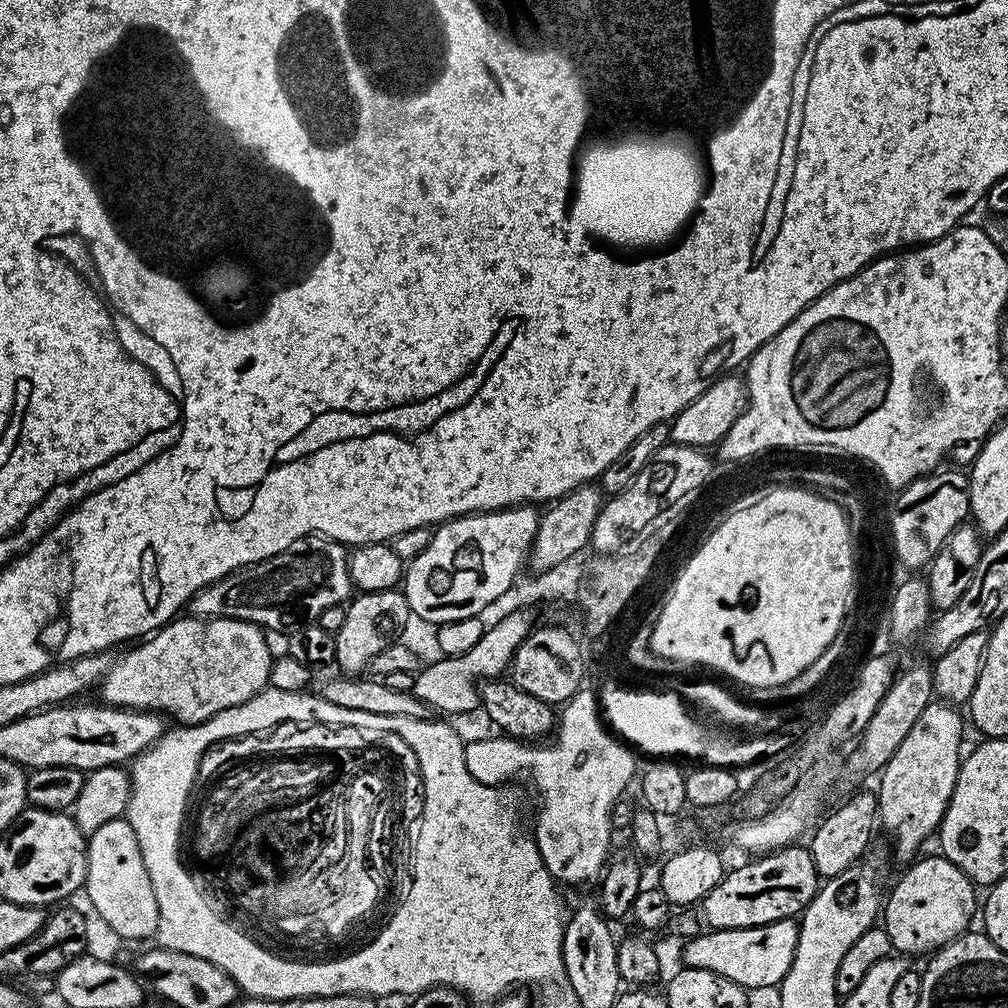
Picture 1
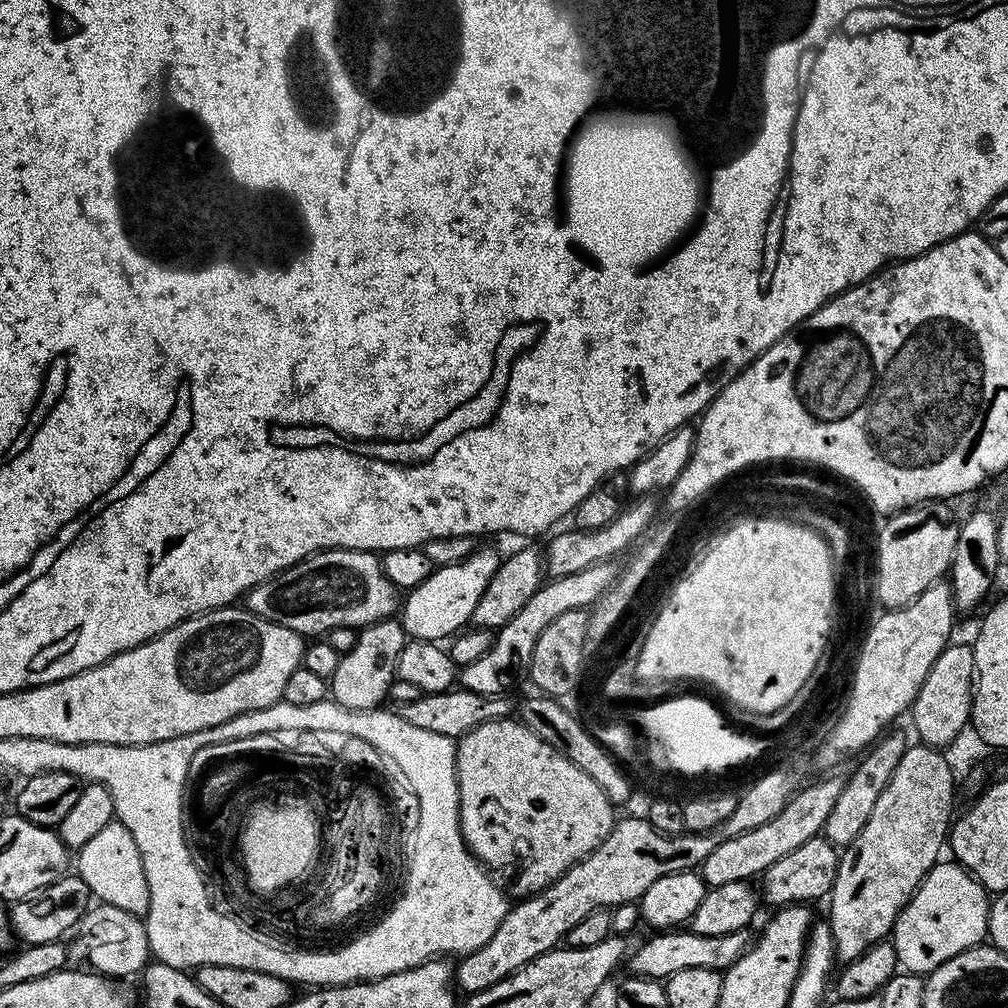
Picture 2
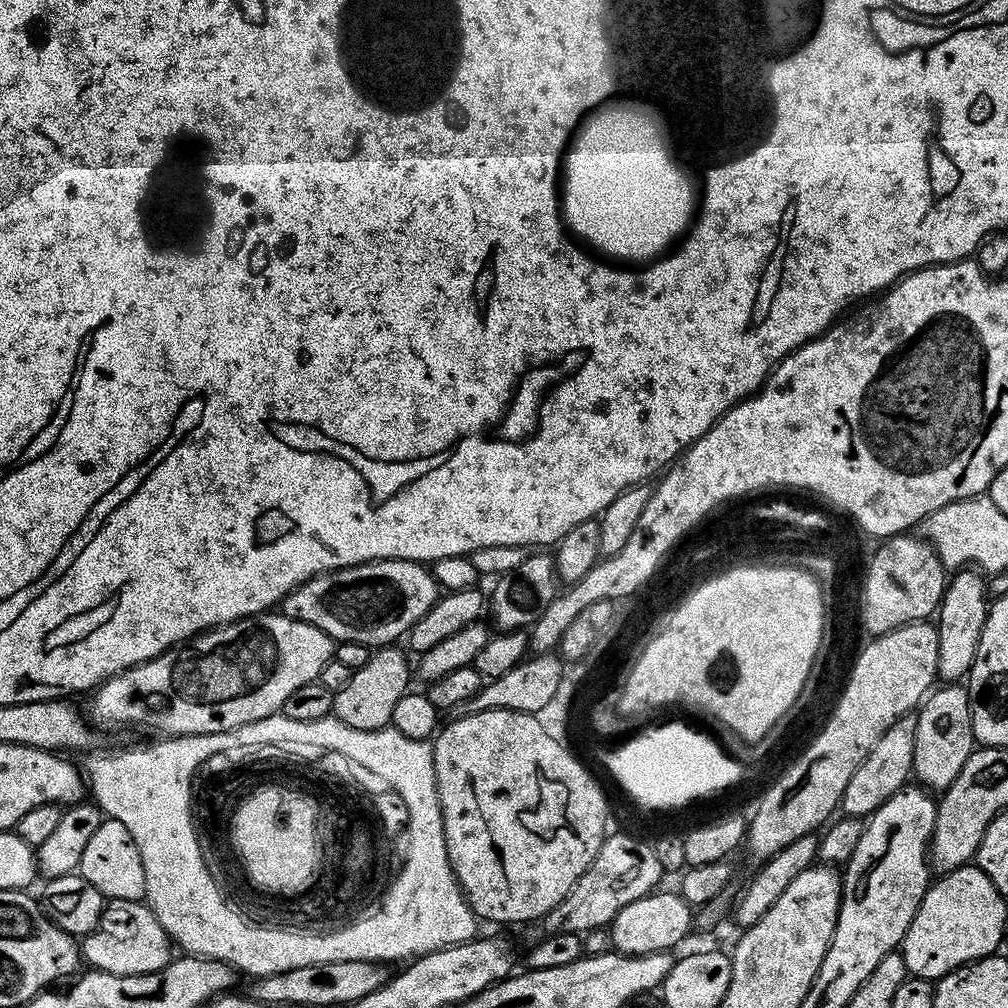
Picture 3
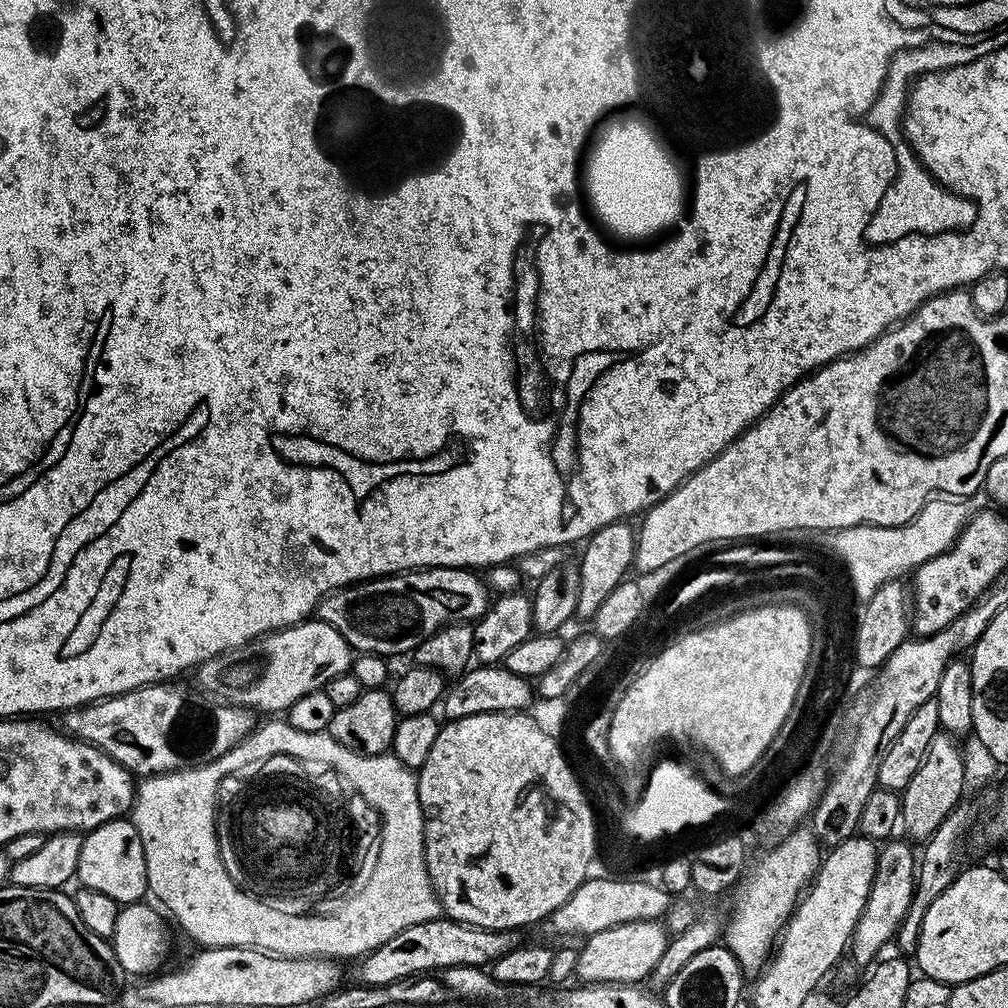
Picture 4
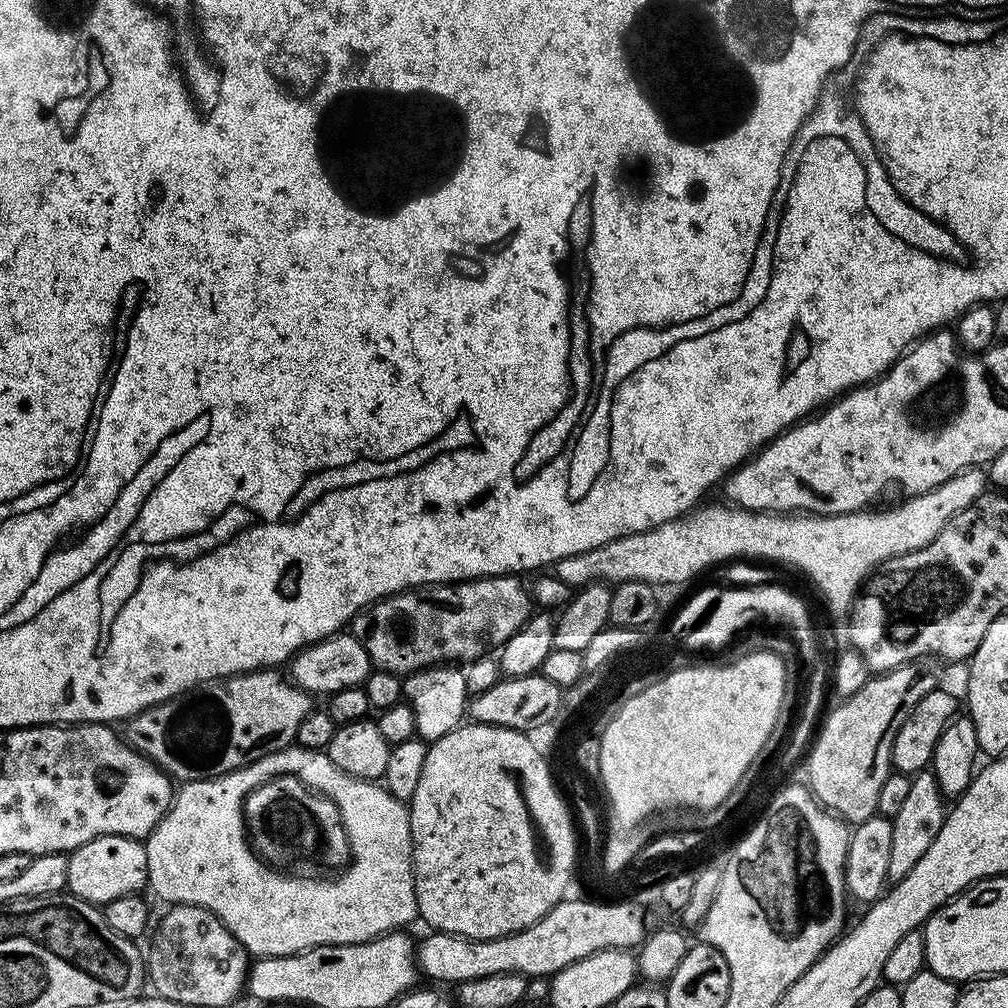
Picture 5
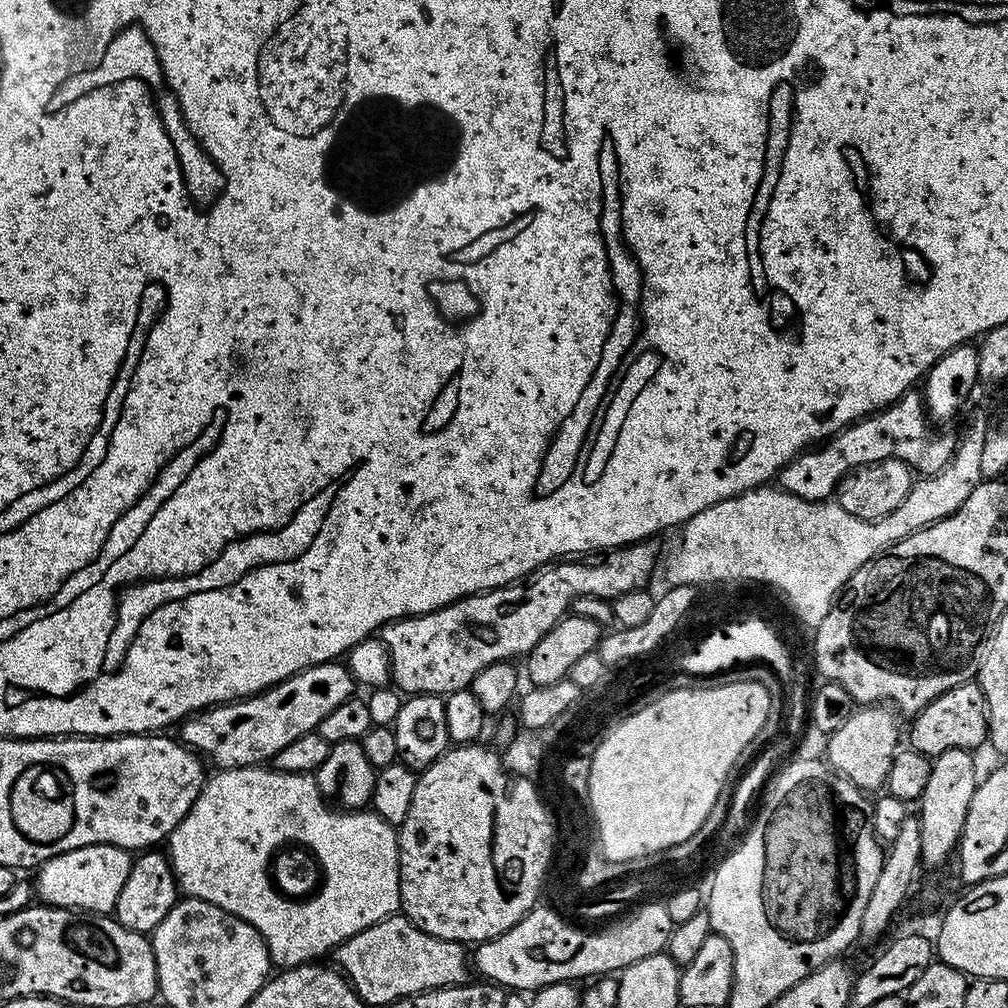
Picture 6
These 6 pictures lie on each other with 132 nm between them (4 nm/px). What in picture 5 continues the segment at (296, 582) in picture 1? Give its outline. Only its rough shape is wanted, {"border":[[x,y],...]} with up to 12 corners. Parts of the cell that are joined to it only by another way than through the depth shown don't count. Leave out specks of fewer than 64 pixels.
{"border":[[525,581],[409,588],[350,622],[373,665],[476,660],[533,615]]}

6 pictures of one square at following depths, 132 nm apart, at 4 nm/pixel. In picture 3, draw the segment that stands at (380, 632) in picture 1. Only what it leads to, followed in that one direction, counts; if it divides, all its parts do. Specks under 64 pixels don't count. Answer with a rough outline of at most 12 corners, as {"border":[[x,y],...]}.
{"border":[[380,646],[335,692],[332,715],[354,730],[391,725],[410,660]]}

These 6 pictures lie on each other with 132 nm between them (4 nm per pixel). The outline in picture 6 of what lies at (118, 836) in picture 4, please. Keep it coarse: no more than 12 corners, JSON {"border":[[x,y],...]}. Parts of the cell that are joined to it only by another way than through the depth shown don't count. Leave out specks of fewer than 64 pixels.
{"border":[[87,844],[35,873],[45,905],[108,914],[129,849]]}

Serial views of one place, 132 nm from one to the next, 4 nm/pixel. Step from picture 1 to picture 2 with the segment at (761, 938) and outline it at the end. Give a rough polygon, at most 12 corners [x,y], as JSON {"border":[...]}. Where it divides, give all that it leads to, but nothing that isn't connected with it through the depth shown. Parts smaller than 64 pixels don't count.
{"border":[[664,930],[631,953],[635,975],[664,982],[678,970],[726,970],[747,931]]}

